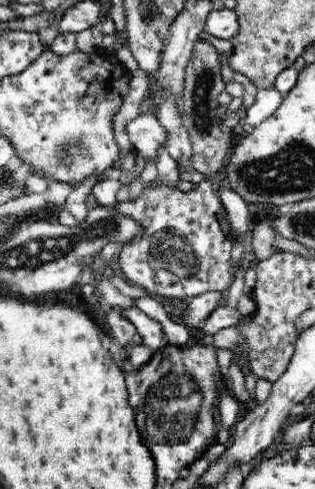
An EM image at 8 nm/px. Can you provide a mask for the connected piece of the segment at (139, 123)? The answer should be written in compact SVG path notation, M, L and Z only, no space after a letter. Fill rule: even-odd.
M139 115L126 125L125 130L133 147L146 159L156 161L157 151L166 149L167 134L165 128L159 125L157 118Z

